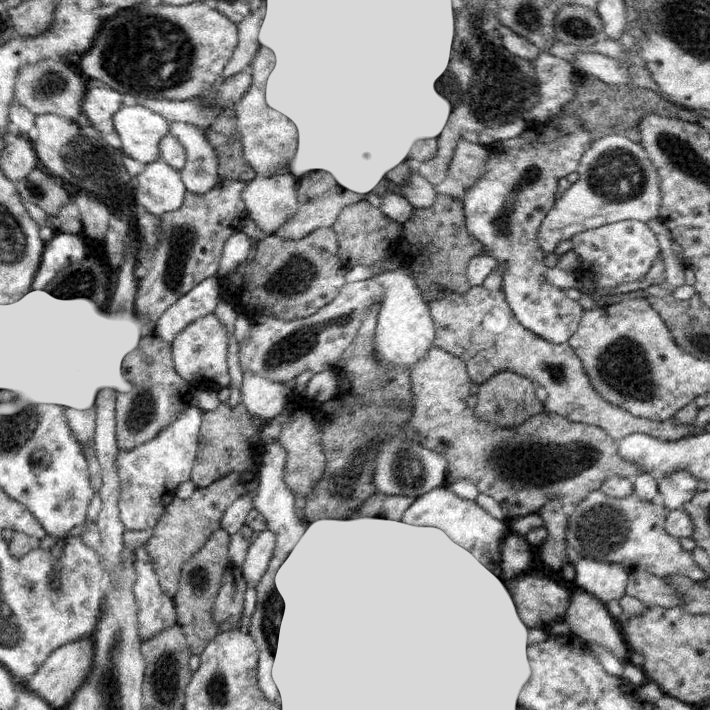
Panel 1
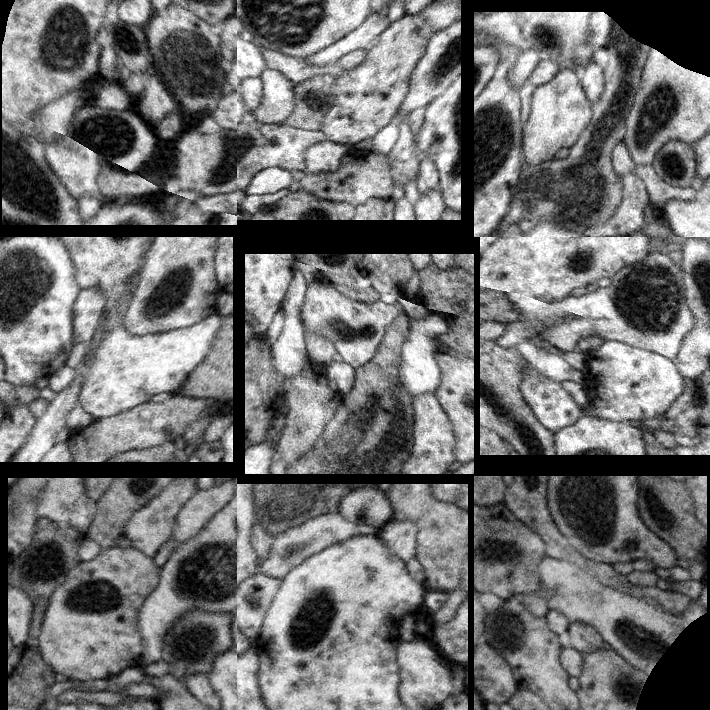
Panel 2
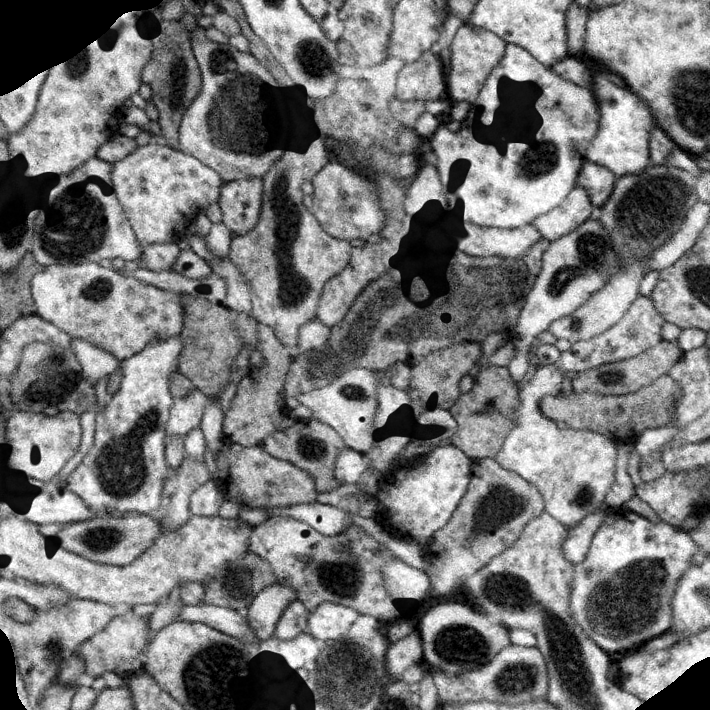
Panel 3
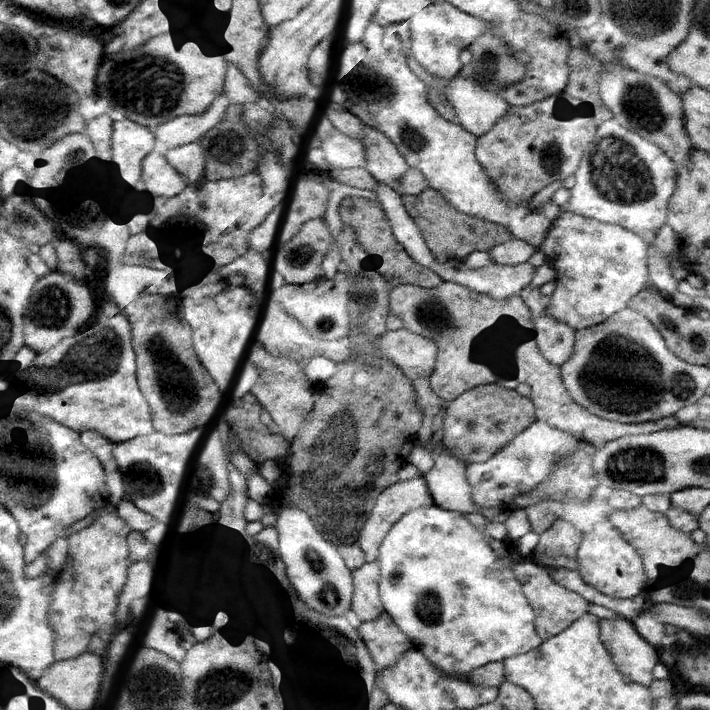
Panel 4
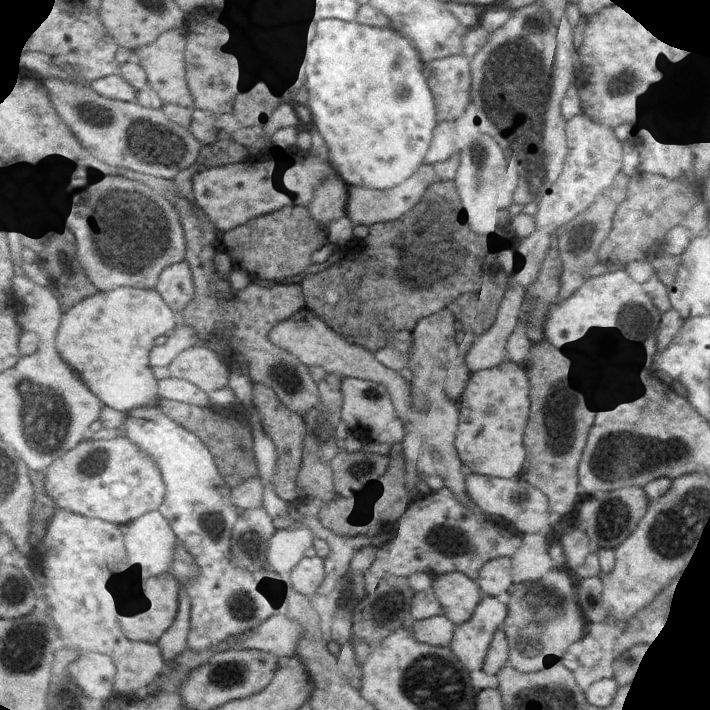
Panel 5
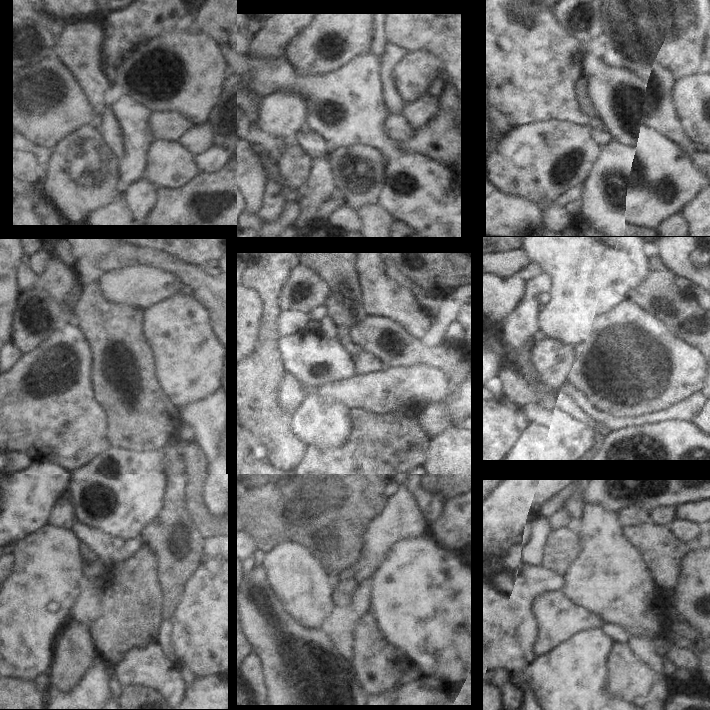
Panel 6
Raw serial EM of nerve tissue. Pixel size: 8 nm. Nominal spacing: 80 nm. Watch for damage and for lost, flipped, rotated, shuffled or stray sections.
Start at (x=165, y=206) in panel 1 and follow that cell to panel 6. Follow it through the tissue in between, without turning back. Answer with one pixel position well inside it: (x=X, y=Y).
(x=141, y=197)

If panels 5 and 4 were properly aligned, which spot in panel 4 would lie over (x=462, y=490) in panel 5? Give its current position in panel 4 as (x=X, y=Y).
(x=227, y=258)

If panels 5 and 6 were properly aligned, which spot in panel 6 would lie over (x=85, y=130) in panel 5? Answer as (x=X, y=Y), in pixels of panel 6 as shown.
(x=707, y=437)

